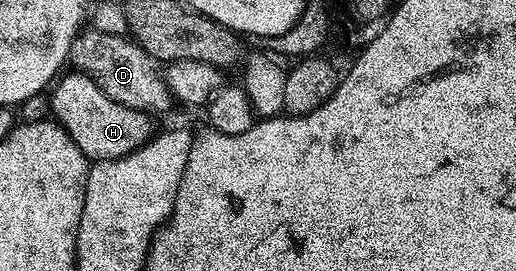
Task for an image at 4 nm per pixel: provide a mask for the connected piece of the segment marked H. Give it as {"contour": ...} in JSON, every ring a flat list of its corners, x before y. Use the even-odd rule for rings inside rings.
{"contour":[[63,73,57,79,58,88,54,96,49,97,49,109,58,124,74,137,74,143,87,160,103,162,109,158,123,158,154,137,154,118,147,111,126,107,110,99,89,74,71,73]]}

